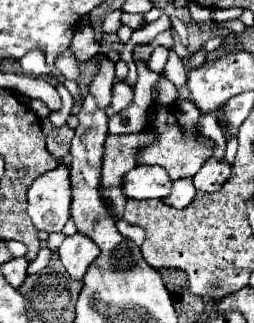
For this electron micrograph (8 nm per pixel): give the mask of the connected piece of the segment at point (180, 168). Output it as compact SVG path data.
M152 100L152 106L148 108L146 130L156 134L156 140L150 146L142 148L136 156L138 164L158 164L158 166L162 166L172 180L192 178L200 170L200 166L212 156L212 150L214 150L214 140L200 140L198 136L186 138L182 134L176 110L178 110L176 104L160 104L160 102Z

